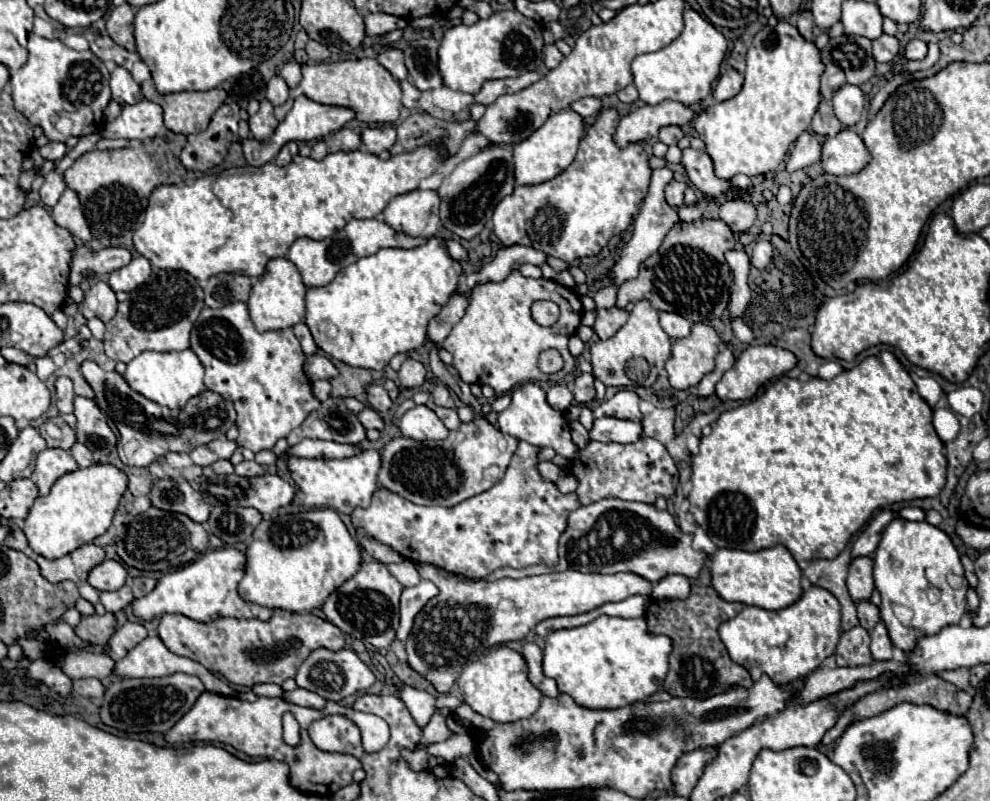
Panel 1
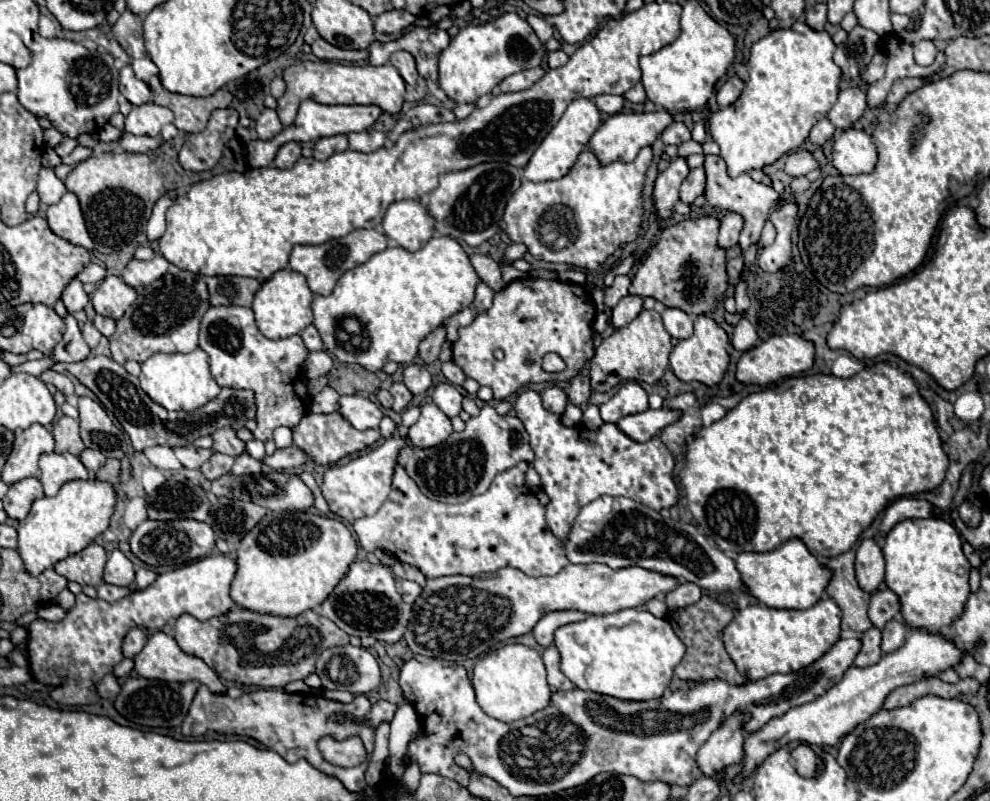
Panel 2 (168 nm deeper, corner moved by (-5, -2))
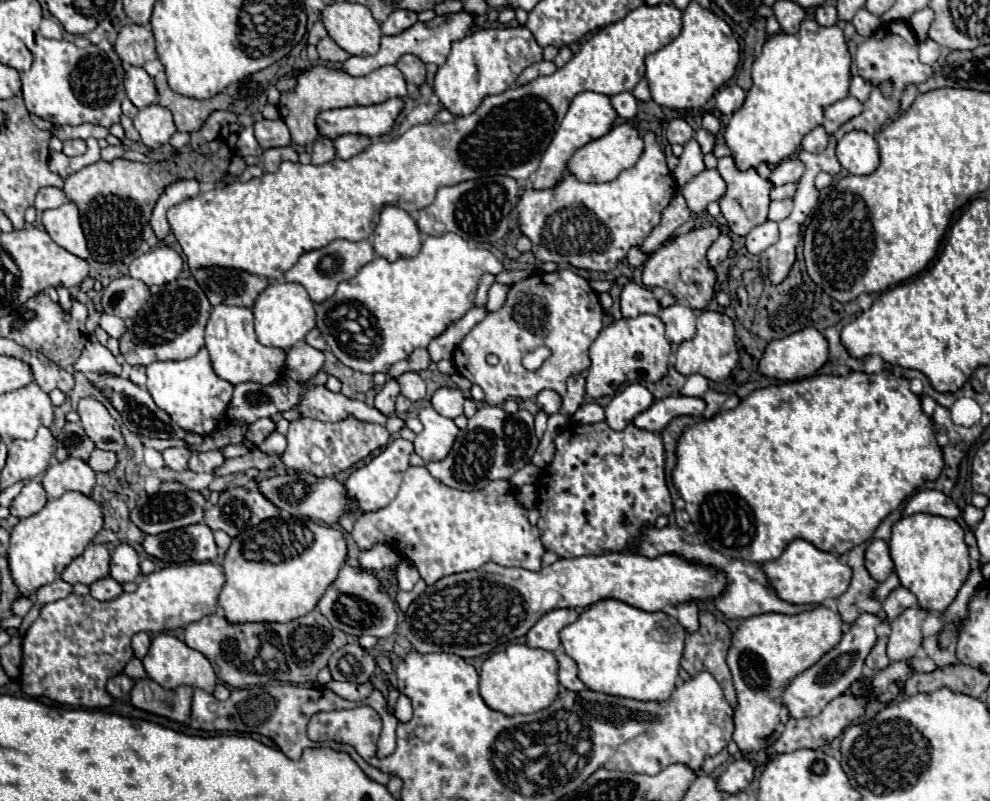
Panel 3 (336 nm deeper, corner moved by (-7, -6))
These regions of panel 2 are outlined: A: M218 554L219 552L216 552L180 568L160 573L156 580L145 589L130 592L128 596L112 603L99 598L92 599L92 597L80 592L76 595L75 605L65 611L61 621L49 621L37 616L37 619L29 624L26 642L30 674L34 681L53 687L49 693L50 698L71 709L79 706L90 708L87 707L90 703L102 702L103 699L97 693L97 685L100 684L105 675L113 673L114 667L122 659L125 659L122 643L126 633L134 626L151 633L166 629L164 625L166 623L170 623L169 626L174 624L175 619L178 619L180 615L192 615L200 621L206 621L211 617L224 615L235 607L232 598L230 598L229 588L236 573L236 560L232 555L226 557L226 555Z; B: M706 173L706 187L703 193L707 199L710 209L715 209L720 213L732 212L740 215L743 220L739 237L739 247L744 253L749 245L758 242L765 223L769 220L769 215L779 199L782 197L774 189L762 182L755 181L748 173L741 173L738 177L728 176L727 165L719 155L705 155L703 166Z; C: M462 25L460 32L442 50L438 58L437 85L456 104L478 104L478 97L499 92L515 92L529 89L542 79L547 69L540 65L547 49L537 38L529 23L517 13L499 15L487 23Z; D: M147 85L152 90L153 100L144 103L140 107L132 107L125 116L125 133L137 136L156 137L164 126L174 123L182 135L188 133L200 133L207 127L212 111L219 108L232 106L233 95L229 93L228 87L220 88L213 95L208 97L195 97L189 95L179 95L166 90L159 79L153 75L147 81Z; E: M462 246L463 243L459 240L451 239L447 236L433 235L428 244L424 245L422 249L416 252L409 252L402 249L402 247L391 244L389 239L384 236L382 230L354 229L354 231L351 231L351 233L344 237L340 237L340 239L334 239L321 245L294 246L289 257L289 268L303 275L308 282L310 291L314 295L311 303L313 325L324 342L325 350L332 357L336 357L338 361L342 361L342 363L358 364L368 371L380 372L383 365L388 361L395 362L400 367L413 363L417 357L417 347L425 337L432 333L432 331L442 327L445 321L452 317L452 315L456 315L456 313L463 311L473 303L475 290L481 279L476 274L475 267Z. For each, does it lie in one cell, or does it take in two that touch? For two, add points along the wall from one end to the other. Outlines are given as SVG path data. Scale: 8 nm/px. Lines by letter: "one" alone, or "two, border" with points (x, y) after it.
A: one
B: one
C: two, border (539, 66), (525, 68), (510, 74), (497, 86), (498, 90)
D: two, border (151, 101), (168, 108), (174, 115), (173, 122)
E: two, border (390, 244), (376, 252), (363, 263), (348, 270), (335, 283), (329, 294), (314, 295)

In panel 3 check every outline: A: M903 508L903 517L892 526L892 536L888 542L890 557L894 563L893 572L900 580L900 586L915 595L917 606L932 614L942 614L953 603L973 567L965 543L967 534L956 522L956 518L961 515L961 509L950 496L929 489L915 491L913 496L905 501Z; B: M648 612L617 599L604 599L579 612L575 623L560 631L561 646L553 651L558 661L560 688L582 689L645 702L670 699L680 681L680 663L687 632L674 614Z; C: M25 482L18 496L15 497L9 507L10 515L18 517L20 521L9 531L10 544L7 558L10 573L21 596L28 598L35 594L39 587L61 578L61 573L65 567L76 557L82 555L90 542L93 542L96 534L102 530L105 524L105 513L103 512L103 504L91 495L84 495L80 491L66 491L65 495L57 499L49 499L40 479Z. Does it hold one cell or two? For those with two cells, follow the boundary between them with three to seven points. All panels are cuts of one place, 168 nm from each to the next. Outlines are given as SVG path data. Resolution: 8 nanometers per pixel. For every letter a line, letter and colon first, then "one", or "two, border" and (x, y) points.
A: two, border (903, 516), (923, 512), (955, 520)
B: two, border (561, 645), (564, 652), (575, 663), (577, 678), (585, 687)
C: two, border (48, 497), (39, 510), (19, 519)

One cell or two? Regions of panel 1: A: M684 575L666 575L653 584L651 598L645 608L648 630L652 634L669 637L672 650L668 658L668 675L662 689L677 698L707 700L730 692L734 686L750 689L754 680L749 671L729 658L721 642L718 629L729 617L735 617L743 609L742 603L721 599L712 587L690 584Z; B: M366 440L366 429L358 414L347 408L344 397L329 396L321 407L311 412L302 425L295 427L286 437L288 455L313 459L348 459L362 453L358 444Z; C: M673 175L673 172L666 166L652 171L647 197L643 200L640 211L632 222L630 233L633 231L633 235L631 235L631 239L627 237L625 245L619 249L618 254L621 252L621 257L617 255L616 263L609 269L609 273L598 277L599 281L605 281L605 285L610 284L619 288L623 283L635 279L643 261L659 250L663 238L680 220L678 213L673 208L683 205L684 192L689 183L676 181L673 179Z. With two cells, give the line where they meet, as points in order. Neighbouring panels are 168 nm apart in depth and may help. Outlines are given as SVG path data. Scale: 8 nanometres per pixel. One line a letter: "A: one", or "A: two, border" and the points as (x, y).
A: two, border (691, 584), (685, 597), (651, 597)
B: two, border (357, 444), (308, 437), (289, 446)
C: two, border (673, 180), (663, 190), (664, 200), (672, 208)

